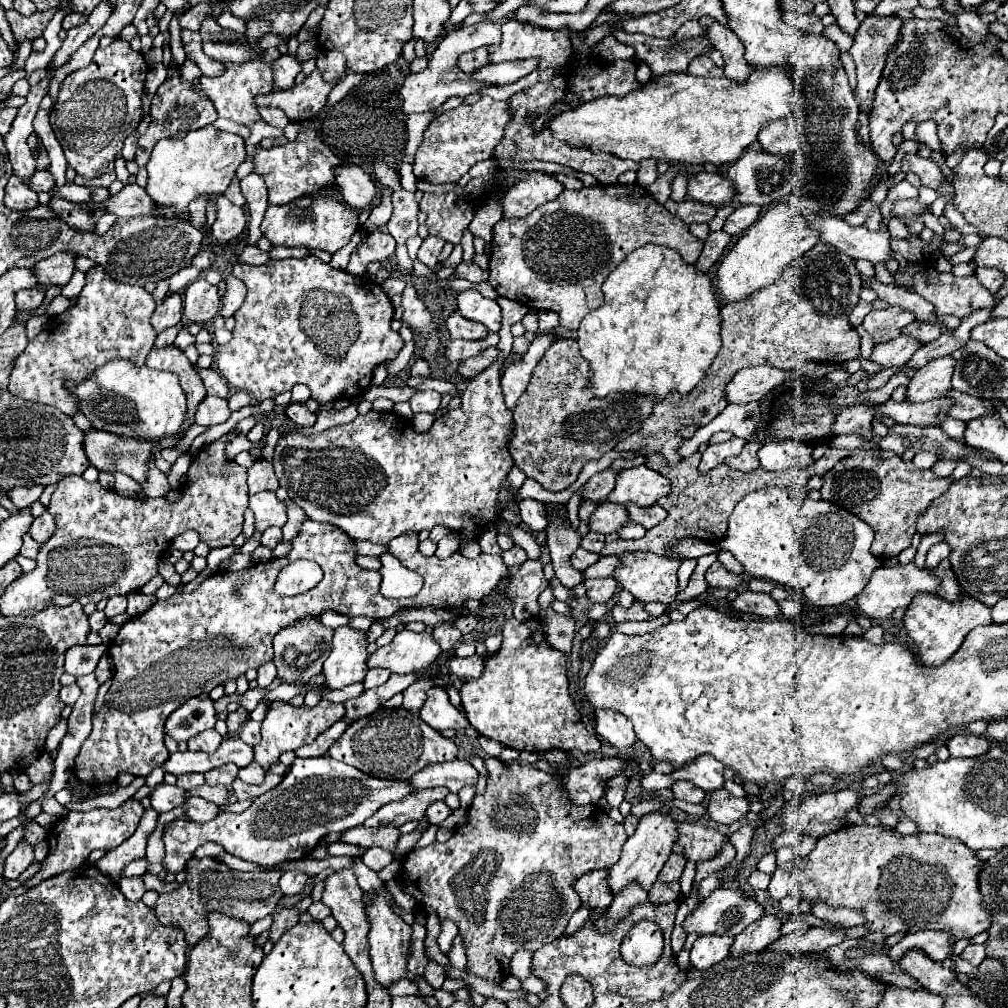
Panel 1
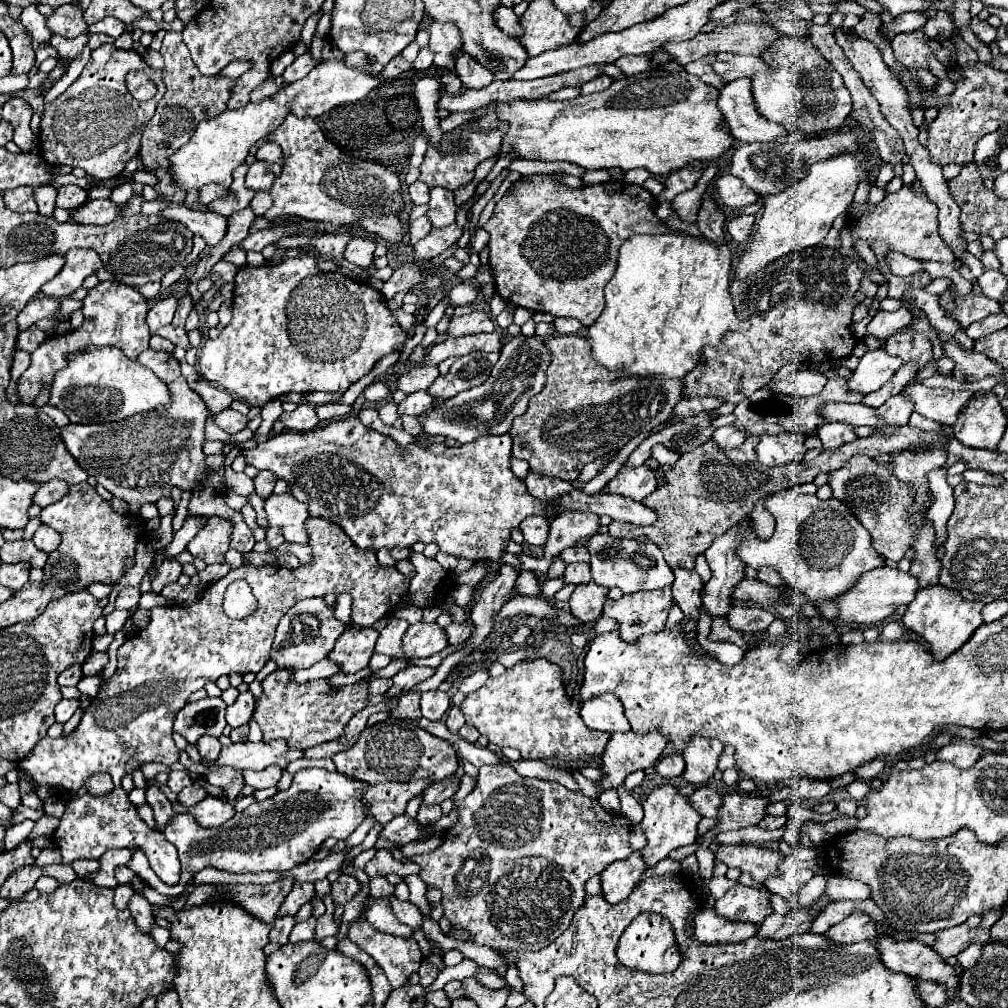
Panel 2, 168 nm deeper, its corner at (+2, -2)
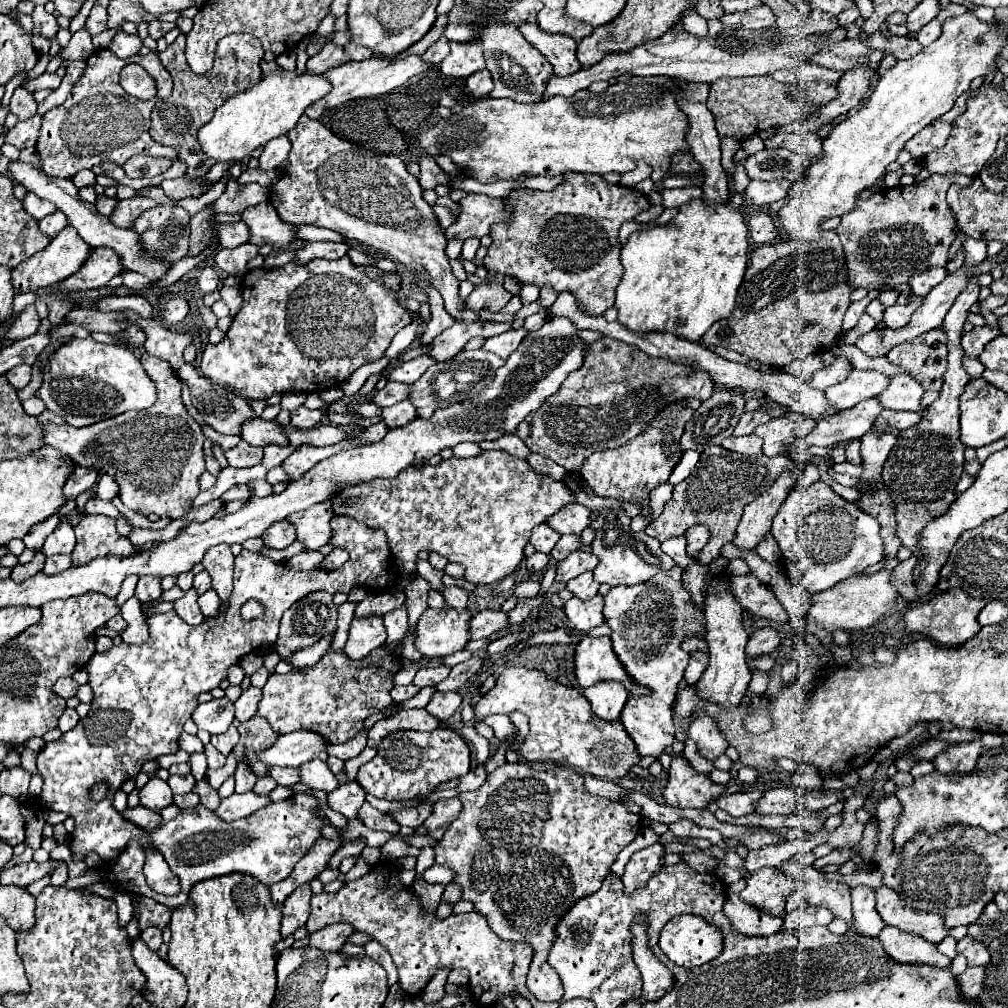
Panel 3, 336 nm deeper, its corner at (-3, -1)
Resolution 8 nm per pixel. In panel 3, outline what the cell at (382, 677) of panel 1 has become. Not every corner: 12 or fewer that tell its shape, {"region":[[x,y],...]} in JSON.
{"region":[[394,686],[390,694],[394,702],[414,698],[418,686]]}

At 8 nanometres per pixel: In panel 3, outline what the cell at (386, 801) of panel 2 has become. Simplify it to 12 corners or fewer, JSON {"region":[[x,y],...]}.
{"region":[[358,782],[328,794],[330,810],[358,818],[366,792]]}

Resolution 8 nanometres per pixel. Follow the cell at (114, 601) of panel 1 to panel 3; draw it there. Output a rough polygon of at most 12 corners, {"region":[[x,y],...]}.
{"region":[[140,576],[136,594],[140,602],[158,600],[158,576]]}

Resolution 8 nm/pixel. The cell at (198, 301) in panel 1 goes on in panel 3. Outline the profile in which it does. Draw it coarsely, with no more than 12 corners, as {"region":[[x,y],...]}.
{"region":[[206,267],[198,276],[201,294],[214,292],[220,284],[218,272]]}

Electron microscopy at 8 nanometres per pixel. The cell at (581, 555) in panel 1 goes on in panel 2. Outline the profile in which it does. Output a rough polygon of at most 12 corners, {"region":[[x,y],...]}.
{"region":[[589,563],[567,565],[563,577],[573,585],[591,579]]}

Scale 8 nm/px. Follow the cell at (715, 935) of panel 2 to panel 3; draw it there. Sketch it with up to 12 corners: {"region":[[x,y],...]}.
{"region":[[736,894],[724,912],[732,928],[746,936],[770,936],[782,916],[766,916]]}

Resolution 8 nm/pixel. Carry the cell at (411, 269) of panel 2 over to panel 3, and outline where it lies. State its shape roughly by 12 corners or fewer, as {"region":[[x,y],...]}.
{"region":[[416,284],[430,296],[432,318],[420,344],[429,344],[454,318],[444,310],[442,296],[430,284]]}

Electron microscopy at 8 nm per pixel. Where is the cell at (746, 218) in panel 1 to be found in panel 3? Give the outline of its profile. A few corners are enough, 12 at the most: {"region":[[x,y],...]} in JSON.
{"region":[[766,212],[748,222],[752,242],[770,244],[780,236]]}

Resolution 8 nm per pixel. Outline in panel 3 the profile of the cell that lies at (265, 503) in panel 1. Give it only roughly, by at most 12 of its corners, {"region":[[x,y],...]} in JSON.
{"region":[[314,504],[288,516],[310,550],[330,542],[334,508]]}

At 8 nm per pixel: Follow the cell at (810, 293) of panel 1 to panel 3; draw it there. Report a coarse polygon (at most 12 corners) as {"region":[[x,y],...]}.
{"region":[[842,242],[754,250],[704,342],[782,368],[840,340]]}

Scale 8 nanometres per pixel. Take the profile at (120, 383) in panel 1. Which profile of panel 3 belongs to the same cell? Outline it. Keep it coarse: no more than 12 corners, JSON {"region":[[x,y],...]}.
{"region":[[74,338],[36,390],[76,428],[150,408],[128,348]]}

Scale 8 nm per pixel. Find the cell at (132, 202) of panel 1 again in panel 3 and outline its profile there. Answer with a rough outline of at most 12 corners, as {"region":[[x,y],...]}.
{"region":[[244,222],[218,224],[220,248],[250,242]]}

